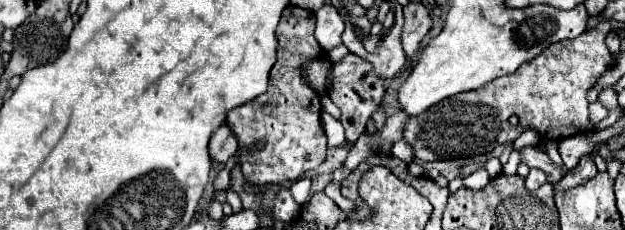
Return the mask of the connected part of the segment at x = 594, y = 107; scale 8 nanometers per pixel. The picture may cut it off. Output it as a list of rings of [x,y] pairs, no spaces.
[[[590,103],[590,125],[592,125],[592,127],[586,131],[586,135],[594,131],[594,127],[606,117],[606,113],[608,113],[608,111],[606,111],[600,103]]]

